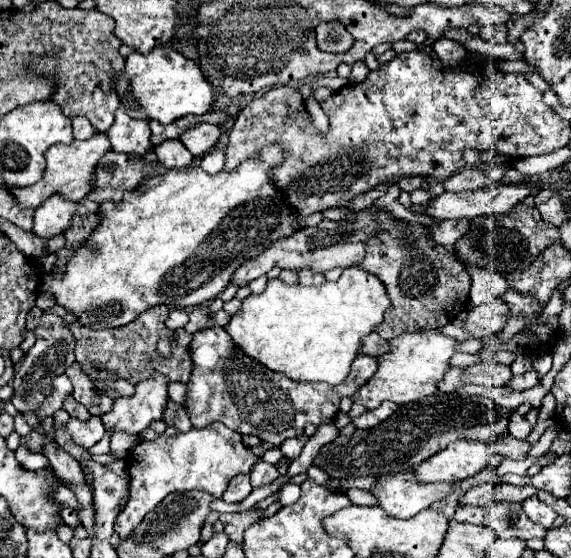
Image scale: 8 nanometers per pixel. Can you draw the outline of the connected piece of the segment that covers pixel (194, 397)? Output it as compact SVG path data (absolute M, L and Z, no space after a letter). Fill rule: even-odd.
M220 326L196 332L194 340L190 344L190 356L192 356L194 368L192 368L192 376L188 380L188 398L186 398L184 406L188 408L192 424L196 428L204 428L212 422L222 422L240 434L254 434L272 446L280 446L284 440L298 436L300 432L304 432L304 424L308 424L308 422L320 426L324 422L334 420L334 416L338 414L338 408L340 408L340 400L344 396L356 394L378 370L376 358L360 354L352 362L352 370L350 370L348 378L338 386L318 384L318 382L294 382L288 376L272 372L270 368L262 366L258 360L248 358L248 354L236 346L236 342L226 332L226 328L220 328Z

